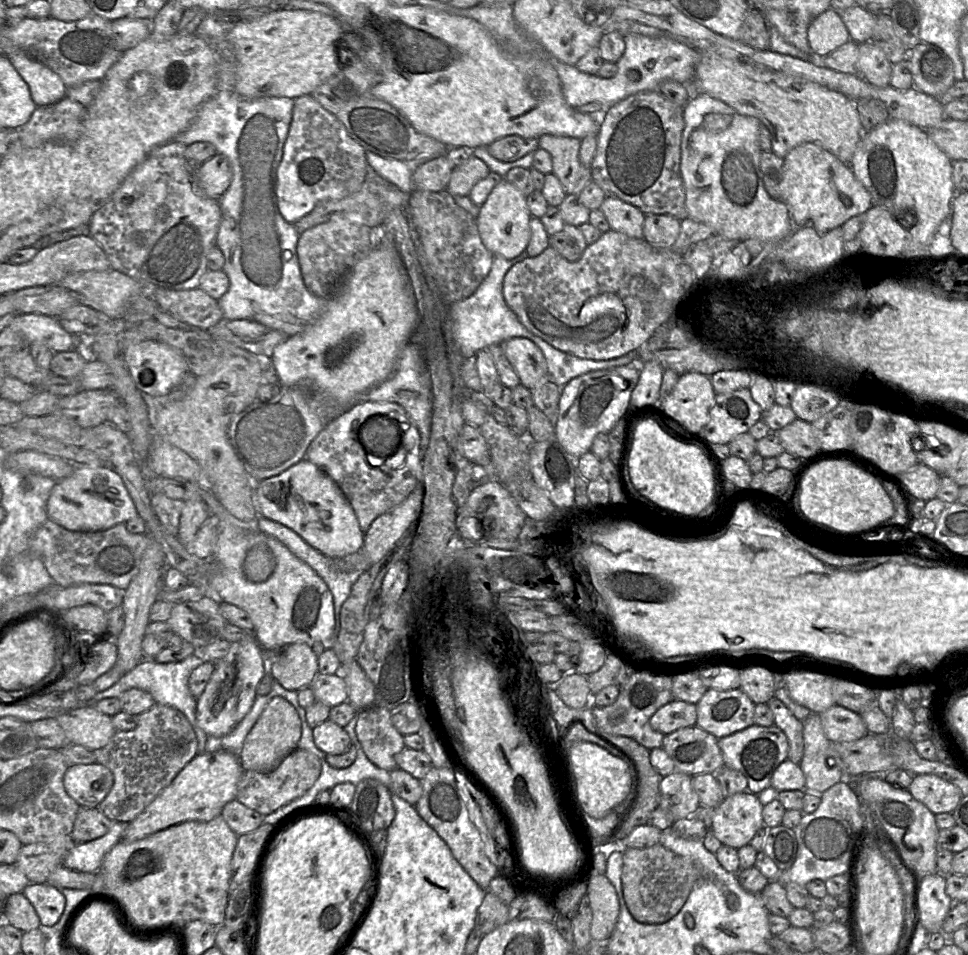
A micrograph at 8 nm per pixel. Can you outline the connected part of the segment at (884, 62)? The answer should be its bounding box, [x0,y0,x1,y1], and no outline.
[858,42,893,87]

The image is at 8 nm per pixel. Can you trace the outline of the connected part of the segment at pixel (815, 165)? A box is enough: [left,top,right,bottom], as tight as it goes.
[779,143,873,233]

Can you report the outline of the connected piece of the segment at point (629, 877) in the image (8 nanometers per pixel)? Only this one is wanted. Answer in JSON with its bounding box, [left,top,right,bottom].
[621,843,699,923]

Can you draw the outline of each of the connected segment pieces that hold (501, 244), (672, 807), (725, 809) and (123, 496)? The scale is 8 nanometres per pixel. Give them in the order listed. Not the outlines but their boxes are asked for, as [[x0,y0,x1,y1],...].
[[476,178,530,259],[659,772,700,821],[711,790,764,849],[47,465,138,532]]

